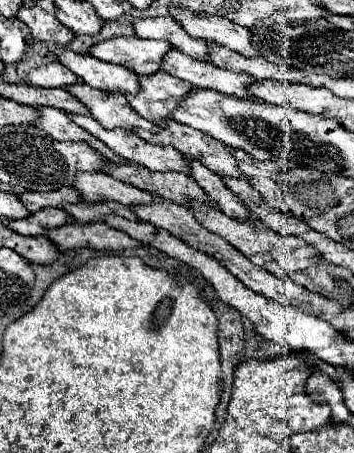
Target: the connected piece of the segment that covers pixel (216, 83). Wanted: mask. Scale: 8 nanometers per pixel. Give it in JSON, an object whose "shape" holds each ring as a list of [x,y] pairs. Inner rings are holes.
{"shape":[[[169,52],[165,56],[165,60],[161,62],[161,70],[197,86],[197,88],[209,88],[209,90],[217,90],[217,92],[223,92],[223,94],[231,94],[231,96],[237,96],[237,98],[243,98],[243,96],[249,96],[253,98],[249,92],[247,92],[247,86],[255,80],[247,74],[239,74],[239,72],[231,72],[231,70],[225,70],[225,68],[217,68],[215,64],[211,62],[199,62],[199,60],[193,60],[189,56],[185,56],[183,52]]]}

